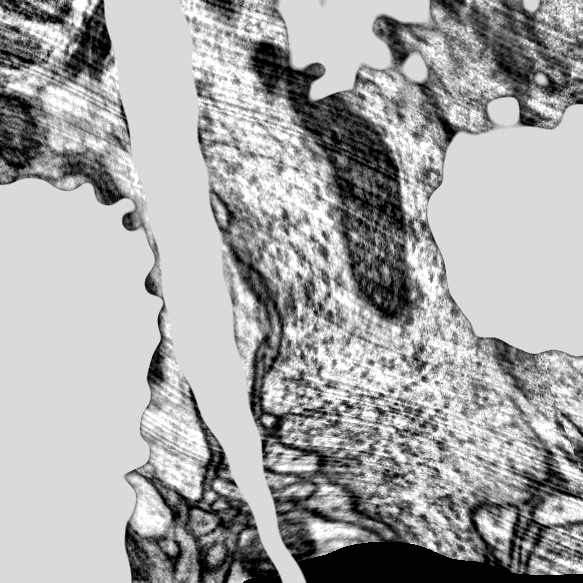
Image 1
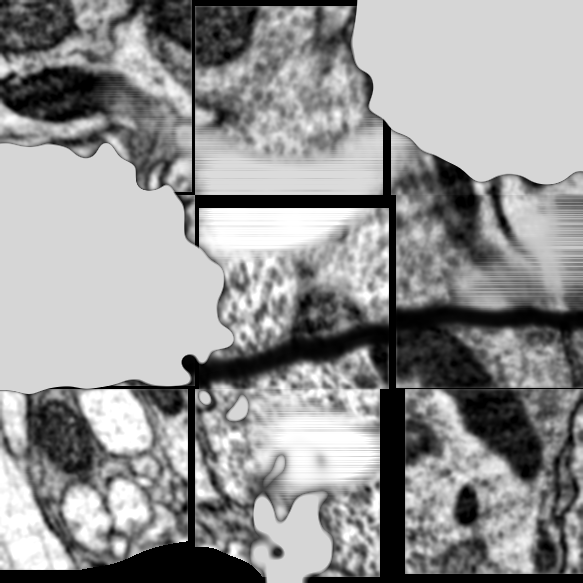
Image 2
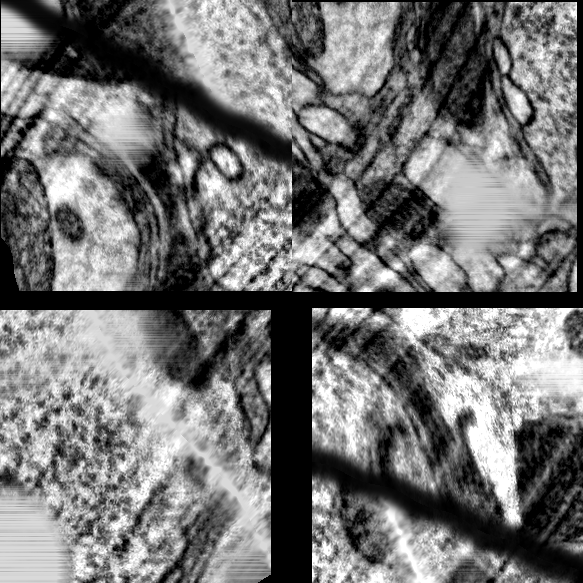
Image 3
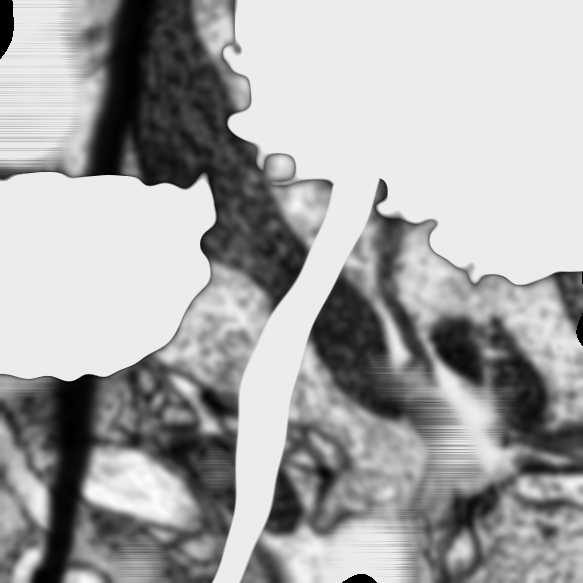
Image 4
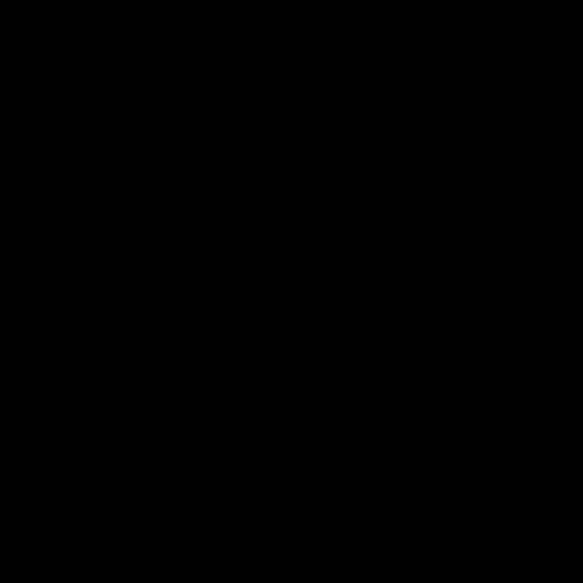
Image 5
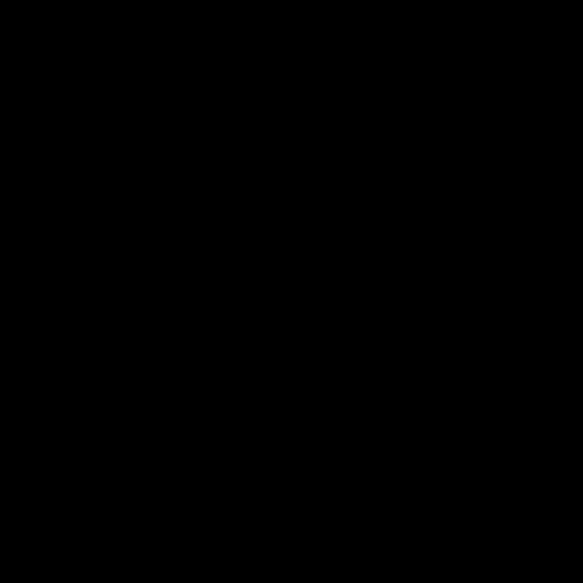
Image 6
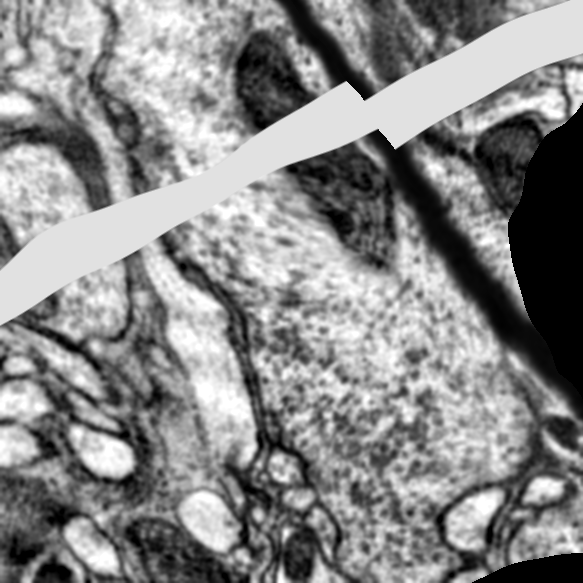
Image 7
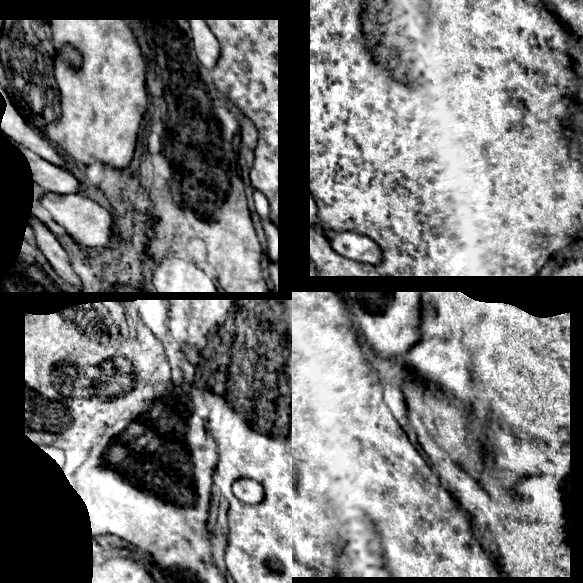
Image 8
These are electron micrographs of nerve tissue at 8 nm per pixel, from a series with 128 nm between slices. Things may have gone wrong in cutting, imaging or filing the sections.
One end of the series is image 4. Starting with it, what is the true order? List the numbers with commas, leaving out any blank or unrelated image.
4, 7, 1, 8, 3, 2

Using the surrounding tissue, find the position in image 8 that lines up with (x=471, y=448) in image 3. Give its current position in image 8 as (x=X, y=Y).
(x=513, y=500)

